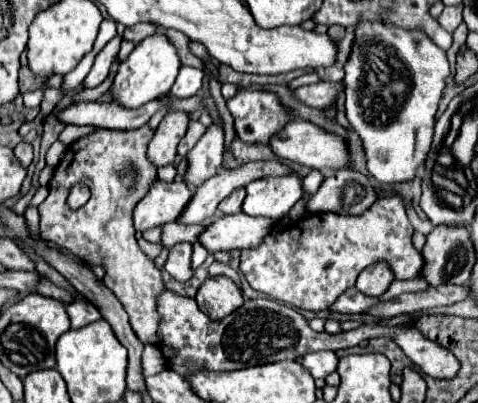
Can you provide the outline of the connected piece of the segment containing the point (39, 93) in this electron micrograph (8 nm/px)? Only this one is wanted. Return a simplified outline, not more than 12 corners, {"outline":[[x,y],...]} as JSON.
{"outline":[[45,89],[22,94],[28,108],[40,106]]}

